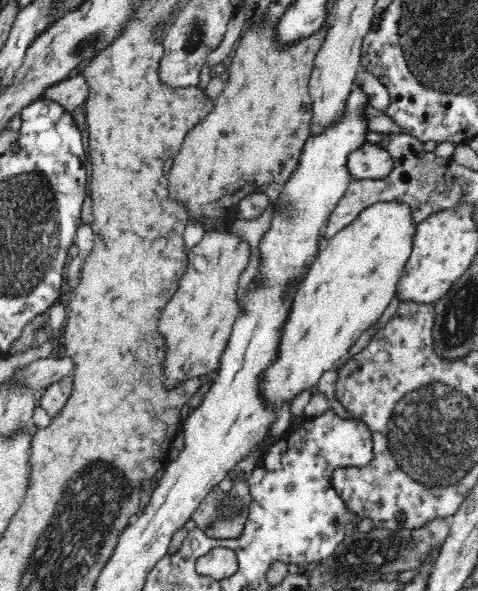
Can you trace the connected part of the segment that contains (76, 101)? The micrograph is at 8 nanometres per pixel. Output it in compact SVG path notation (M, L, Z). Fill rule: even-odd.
M76 75L45 88L41 98L59 104L71 115L77 106L82 106L87 100L87 83L83 75Z

